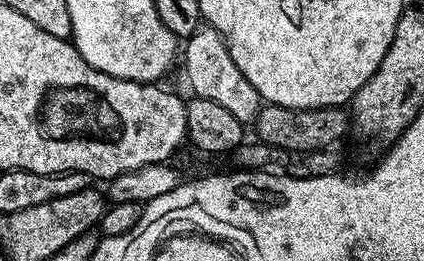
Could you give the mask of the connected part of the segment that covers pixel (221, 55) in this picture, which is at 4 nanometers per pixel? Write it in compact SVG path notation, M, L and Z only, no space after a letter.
M201 27L196 30L193 37L187 38L185 47L182 49L182 65L188 72L188 81L192 84L192 93L198 97L214 99L221 107L226 107L234 119L245 123L255 122L258 111L262 104L258 91L246 83L246 75L238 71L234 59L230 59L230 51L217 29Z

